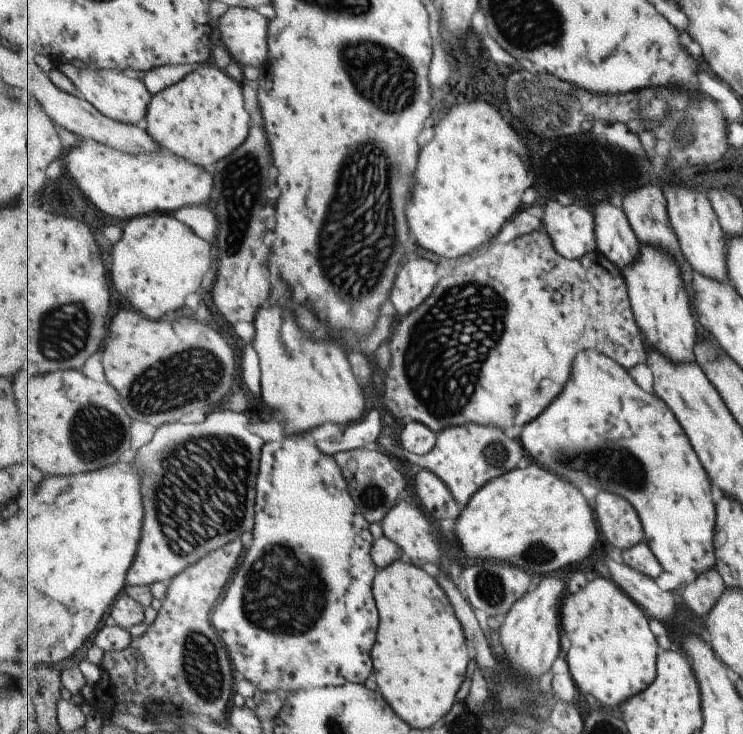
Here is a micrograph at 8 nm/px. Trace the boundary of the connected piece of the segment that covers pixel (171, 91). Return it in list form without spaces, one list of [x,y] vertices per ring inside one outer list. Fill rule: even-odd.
[[[205,64],[181,82],[152,95],[146,130],[161,147],[203,167],[217,164],[247,140],[249,120],[243,88],[225,70]]]

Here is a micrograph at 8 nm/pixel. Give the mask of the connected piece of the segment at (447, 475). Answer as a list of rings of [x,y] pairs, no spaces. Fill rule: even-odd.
[[[469,423],[440,431],[433,452],[429,452],[429,456],[415,456],[415,464],[437,473],[452,490],[463,510],[480,488],[515,470],[523,458],[528,458],[528,455],[519,439],[507,438],[503,429],[497,427]]]

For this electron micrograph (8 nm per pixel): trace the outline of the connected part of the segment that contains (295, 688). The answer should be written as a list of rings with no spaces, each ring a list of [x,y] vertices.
[[[285,436],[281,442],[265,443],[265,452],[261,458],[261,474],[257,480],[257,528],[253,546],[249,548],[237,576],[221,604],[213,611],[213,626],[221,632],[229,654],[233,656],[234,667],[241,672],[241,678],[247,679],[261,692],[285,692],[285,696],[308,689],[337,687],[349,683],[365,684],[374,674],[372,650],[377,642],[380,627],[380,612],[376,603],[373,585],[380,571],[372,557],[375,540],[369,530],[370,522],[357,508],[353,500],[344,472],[334,455],[325,455],[315,446],[309,436]]]

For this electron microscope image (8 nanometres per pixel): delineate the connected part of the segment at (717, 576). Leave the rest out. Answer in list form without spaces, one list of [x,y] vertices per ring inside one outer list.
[[[717,567],[699,575],[683,590],[682,596],[686,606],[697,616],[707,618],[711,609],[718,603],[726,584]]]

